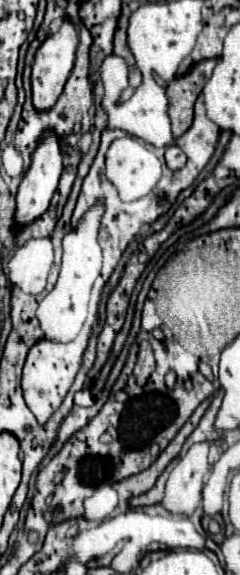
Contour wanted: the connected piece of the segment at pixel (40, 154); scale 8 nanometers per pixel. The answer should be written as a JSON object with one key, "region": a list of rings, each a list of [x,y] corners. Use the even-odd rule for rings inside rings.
{"region":[[[46,129],[42,133],[42,137],[38,139],[38,145],[32,153],[32,163],[28,167],[28,171],[22,177],[22,183],[18,187],[16,193],[16,221],[20,225],[28,225],[34,219],[38,219],[42,213],[46,213],[50,199],[58,187],[62,175],[62,151],[60,151],[60,141],[58,135],[54,133],[54,129]]]}

